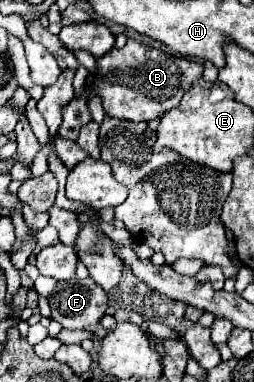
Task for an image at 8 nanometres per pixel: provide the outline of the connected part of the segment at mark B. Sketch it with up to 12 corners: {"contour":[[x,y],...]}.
{"contour":[[136,40],[96,58],[96,82],[62,110],[78,138],[98,96],[110,118],[148,122],[178,106],[202,64]]}

